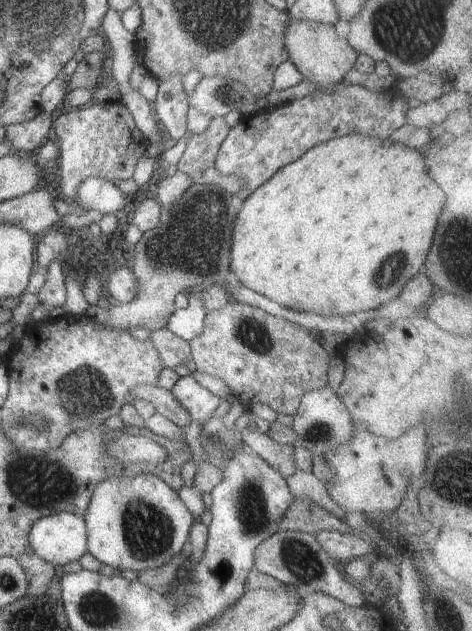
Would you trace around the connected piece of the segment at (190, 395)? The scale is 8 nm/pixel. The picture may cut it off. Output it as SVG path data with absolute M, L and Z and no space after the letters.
M192 376L180 378L170 392L193 418L207 422L218 408L222 398L202 387Z

